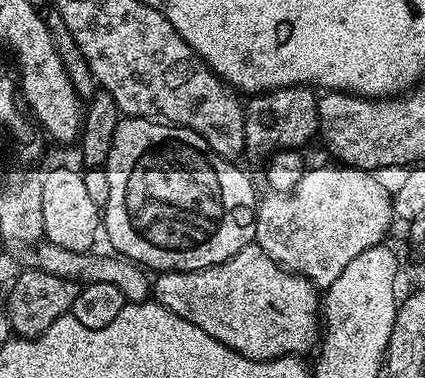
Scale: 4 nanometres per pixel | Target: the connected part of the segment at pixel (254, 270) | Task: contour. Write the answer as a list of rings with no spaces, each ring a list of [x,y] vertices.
[[[255,244],[242,248],[230,260],[201,270],[166,270],[154,278],[154,298],[161,306],[174,312],[182,320],[190,320],[202,332],[214,336],[226,348],[250,360],[265,362],[271,358],[304,356],[317,345],[322,334],[322,298],[317,287],[301,274],[292,274],[278,265]]]

